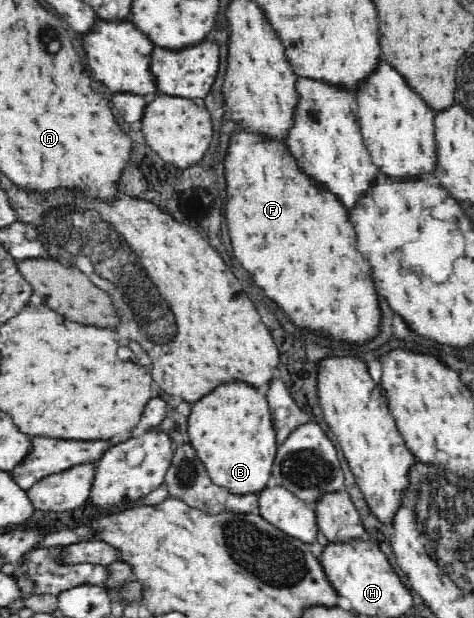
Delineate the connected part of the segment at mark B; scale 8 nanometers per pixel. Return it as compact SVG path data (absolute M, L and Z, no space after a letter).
M228 384L225 387L218 387L214 393L191 405L191 414L187 422L191 444L207 467L211 480L232 495L260 497L261 493L268 488L279 448L273 413L266 391L258 391L258 388L250 389L246 384Z

